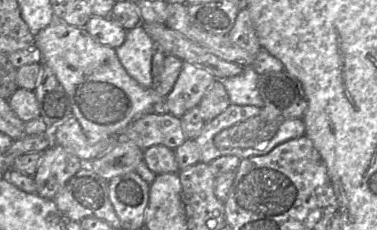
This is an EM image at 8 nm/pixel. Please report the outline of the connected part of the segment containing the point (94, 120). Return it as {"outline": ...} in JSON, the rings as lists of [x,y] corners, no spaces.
{"outline":[[[54,19],[34,36],[34,47],[42,56],[42,65],[52,69],[72,105],[88,141],[98,143],[110,137],[122,137],[128,126],[143,114],[154,111],[173,89],[183,61],[167,55],[160,81],[146,88],[134,80],[121,64],[114,48],[94,40],[85,28]]]}

